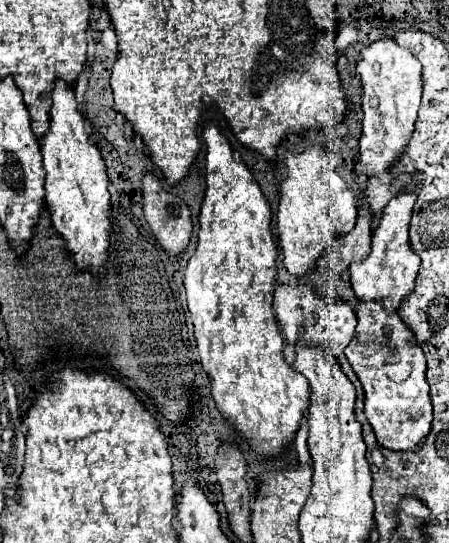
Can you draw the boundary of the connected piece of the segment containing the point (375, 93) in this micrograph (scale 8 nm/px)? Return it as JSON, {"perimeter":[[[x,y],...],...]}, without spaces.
{"perimeter":[[[381,38],[361,50],[361,58],[357,60],[357,72],[365,90],[365,116],[363,136],[359,140],[359,160],[355,164],[355,170],[373,176],[387,170],[399,158],[403,146],[411,140],[423,88],[421,64],[419,60],[415,60],[409,48],[399,46],[393,38]]]}

